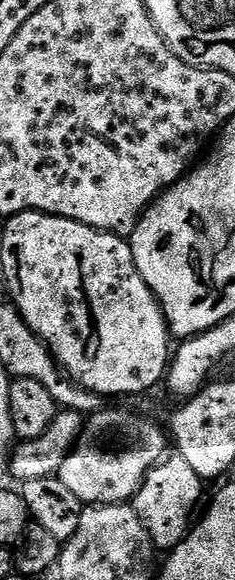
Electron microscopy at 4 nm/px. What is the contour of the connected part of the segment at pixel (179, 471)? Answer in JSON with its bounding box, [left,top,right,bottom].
[132,453,204,552]

